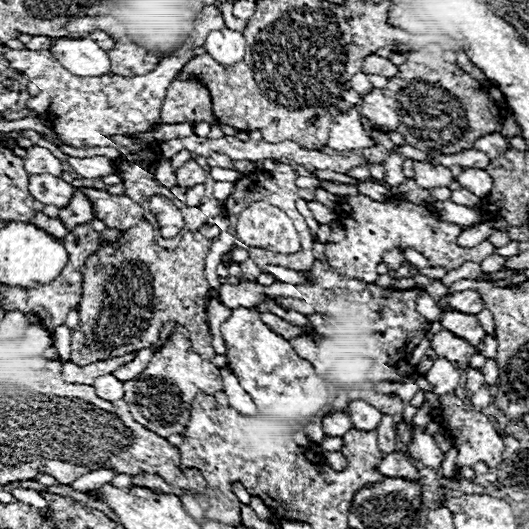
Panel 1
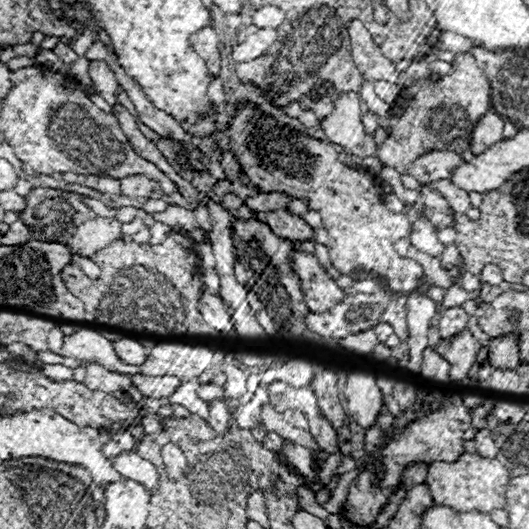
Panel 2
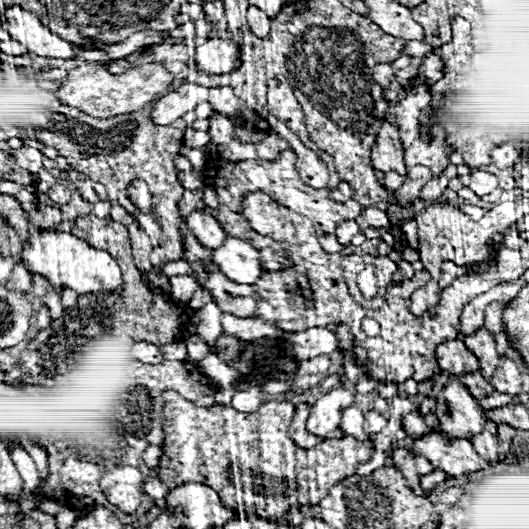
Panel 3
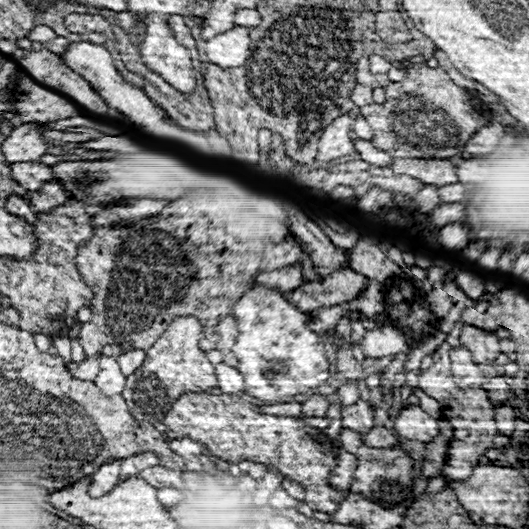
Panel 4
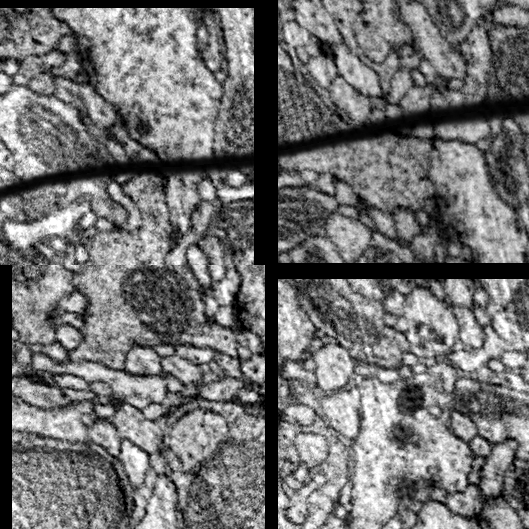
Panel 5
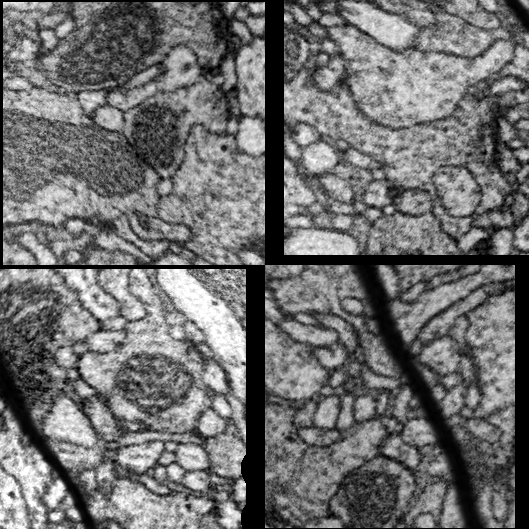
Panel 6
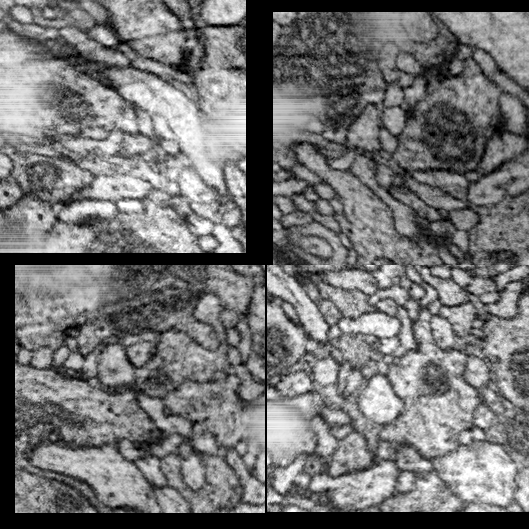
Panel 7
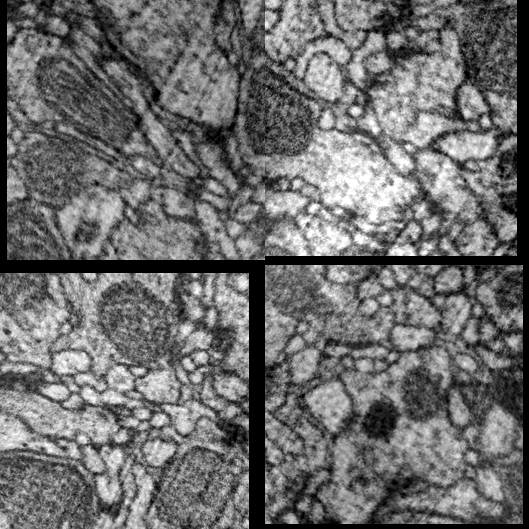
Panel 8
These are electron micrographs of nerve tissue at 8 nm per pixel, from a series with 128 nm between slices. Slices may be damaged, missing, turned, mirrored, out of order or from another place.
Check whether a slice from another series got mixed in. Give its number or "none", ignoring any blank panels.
none

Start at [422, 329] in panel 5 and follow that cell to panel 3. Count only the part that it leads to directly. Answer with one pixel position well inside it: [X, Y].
[459, 413]

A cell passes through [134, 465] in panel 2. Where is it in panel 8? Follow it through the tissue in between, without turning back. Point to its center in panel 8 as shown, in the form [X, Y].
[93, 462]

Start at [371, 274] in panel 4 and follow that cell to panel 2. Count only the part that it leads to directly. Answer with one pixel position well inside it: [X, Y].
[369, 285]

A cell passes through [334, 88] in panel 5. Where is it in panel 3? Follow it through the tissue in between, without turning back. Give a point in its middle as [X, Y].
[387, 154]

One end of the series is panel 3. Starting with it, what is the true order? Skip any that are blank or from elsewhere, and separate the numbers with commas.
3, 6, 1, 4, 7, 2, 8, 5

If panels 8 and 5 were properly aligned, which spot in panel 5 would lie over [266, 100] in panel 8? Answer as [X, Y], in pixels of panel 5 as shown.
[293, 121]

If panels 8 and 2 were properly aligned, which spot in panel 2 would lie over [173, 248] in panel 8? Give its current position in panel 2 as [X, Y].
[161, 257]

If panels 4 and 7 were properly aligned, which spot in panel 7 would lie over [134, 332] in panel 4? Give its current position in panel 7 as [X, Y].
[139, 320]

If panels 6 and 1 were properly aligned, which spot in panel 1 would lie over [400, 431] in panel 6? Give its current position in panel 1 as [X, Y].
[417, 455]

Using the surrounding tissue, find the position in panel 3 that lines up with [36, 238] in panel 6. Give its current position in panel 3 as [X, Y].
[0, 519]

